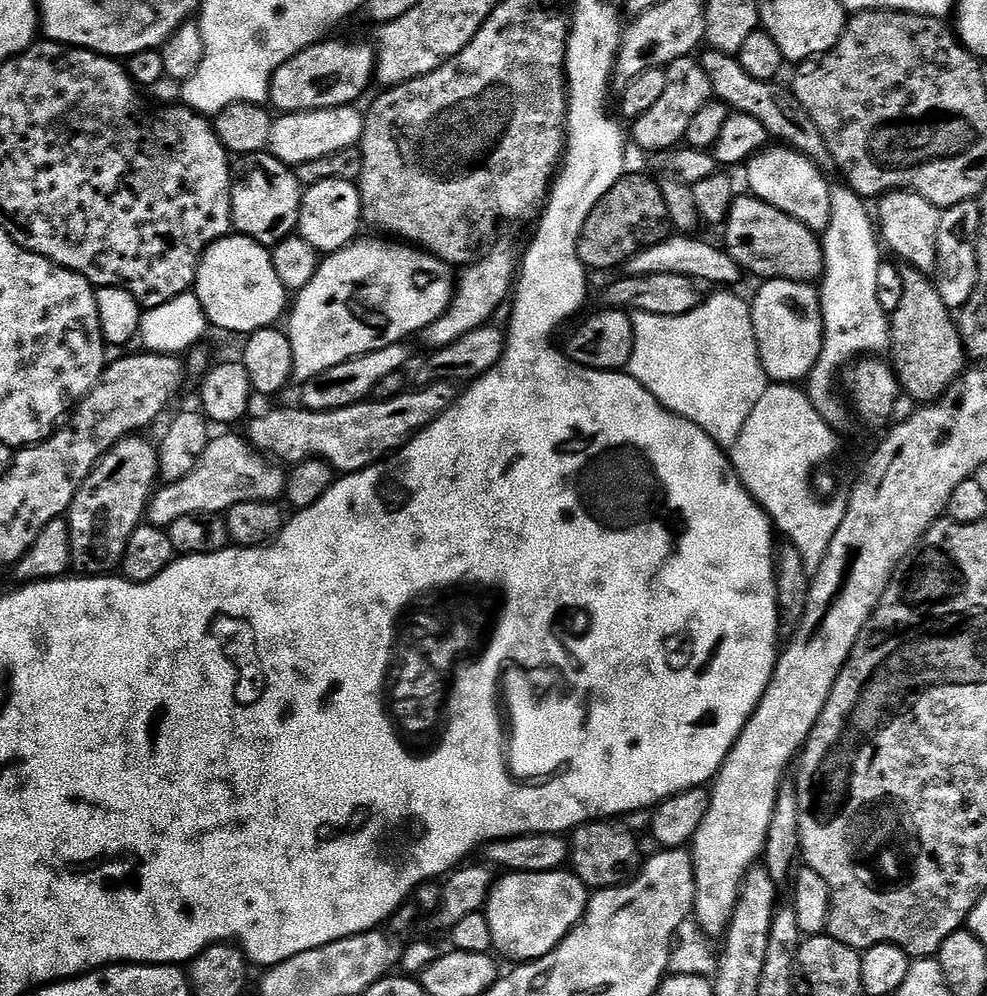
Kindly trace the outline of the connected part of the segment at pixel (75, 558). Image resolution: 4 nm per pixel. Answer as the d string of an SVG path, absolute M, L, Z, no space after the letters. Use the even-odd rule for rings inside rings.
M133 434L128 437L127 440L120 440L114 447L110 449L105 456L100 460L100 463L93 468L91 474L84 479L84 485L78 490L78 494L74 498L71 508L66 513L66 519L68 521L68 529L70 530L70 550L72 551L72 568L77 573L86 576L106 576L115 573L117 569L124 563L124 555L126 554L126 546L130 542L130 534L134 534L134 530L140 527L142 521L145 519L148 511L148 505L154 495L154 489L157 487L156 480L160 476L160 453L157 445L152 444L148 440L140 440L139 435Z

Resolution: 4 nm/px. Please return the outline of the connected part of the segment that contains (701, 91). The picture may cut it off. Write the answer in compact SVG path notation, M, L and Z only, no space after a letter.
M695 55L678 58L673 64L668 65L666 71L668 85L662 98L658 98L657 105L636 119L630 128L635 147L637 144L638 147L652 152L651 154L667 152L677 147L687 137L694 118L714 96L710 78Z

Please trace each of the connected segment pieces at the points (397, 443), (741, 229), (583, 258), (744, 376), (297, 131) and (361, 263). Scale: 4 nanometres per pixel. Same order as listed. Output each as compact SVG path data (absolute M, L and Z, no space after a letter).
M432 382L429 388L409 390L393 400L376 400L351 404L345 408L331 408L328 412L312 412L309 408L276 408L265 416L260 416L246 431L247 439L258 452L267 454L273 461L284 466L295 466L304 460L324 460L337 473L347 474L369 468L378 460L385 459L409 444L426 426L430 426L438 417L458 399L458 388L452 382Z
M737 195L724 230L723 243L734 262L738 262L745 273L760 276L761 281L793 280L807 284L819 281L826 271L821 237L802 222L790 218L790 214L762 202L757 196Z
M625 175L605 191L580 235L580 261L585 269L616 268L627 265L642 250L667 240L670 221L659 183L644 176Z
M716 290L712 297L705 299L690 314L681 316L655 316L645 312L633 311L632 329L634 330L634 350L627 371L641 384L651 396L656 397L664 408L674 414L694 422L714 443L721 448L731 449L750 412L758 406L764 391L770 383L760 361L760 351L752 310L747 299L735 296L732 290Z
M359 107L327 108L313 112L286 112L272 121L267 151L283 164L295 166L302 162L314 162L330 154L338 154L361 143L364 132L365 113Z
M360 238L346 248L325 255L310 286L295 293L286 328L292 338L292 380L297 385L304 385L306 381L342 362L407 341L407 336L412 336L415 332L416 335L423 333L450 306L457 281L449 265L419 247L393 242L388 238L376 239L380 240Z

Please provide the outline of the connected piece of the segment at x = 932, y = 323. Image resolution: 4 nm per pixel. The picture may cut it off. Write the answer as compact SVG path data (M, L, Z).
M909 266L903 269L903 274L902 302L898 302L898 310L890 316L890 360L900 378L903 391L920 400L916 402L927 406L943 400L952 385L964 375L964 339L960 336L960 326L953 309L948 308L946 302L942 302L942 294L935 283L925 273Z

